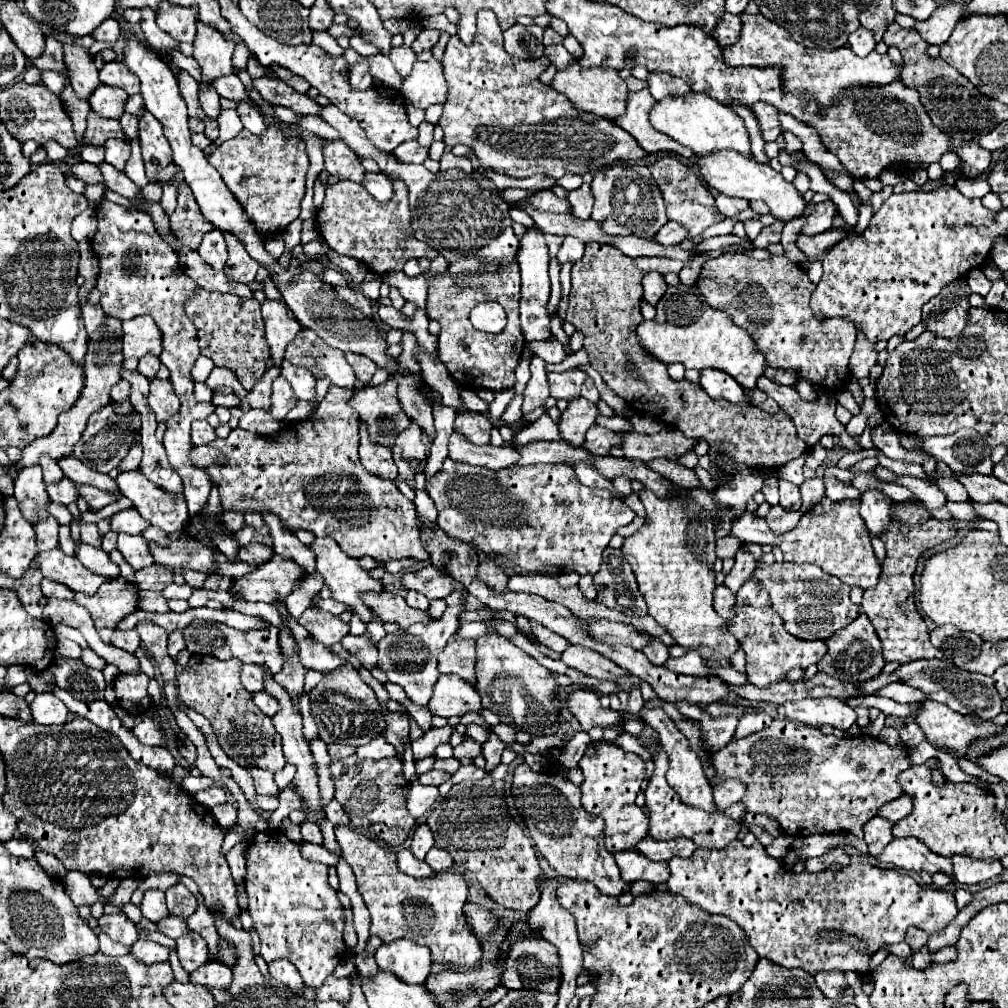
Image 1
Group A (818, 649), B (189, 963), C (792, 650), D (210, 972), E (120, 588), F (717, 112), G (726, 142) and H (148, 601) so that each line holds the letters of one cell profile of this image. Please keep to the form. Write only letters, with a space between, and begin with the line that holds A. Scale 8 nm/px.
A C
B
D
E
F G
H

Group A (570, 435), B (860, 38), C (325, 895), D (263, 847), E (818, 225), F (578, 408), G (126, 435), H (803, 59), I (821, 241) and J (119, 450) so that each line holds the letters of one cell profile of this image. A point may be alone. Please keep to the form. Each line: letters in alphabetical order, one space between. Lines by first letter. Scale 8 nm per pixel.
A F
B
C D
E
G J
H
I

